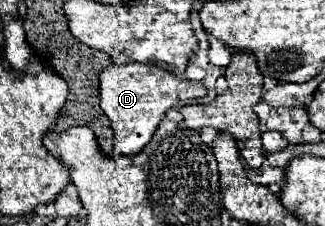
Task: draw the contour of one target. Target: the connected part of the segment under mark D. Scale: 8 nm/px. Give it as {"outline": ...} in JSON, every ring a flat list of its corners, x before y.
{"outline":[[139,62,109,66,109,70,105,70,101,76,99,88,101,88,99,98,101,98,103,112,109,116,113,126,113,150,115,150,113,157,139,154,139,150,145,148,153,138,167,110,179,104,185,106,185,104,199,102,207,96,203,84,191,80,179,80,159,66,139,64]]}

